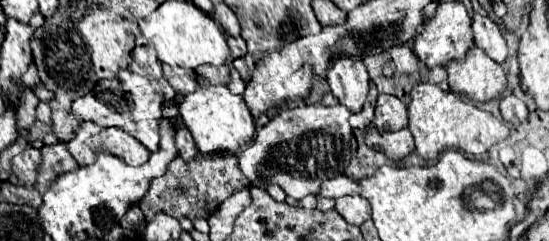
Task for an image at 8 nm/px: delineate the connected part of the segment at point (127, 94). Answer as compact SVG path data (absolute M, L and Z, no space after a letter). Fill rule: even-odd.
M131 70L117 72L111 80L99 80L93 92L73 100L73 116L77 120L91 120L99 126L117 126L137 138L151 152L159 150L159 120L163 108L163 92L155 80L133 74Z

